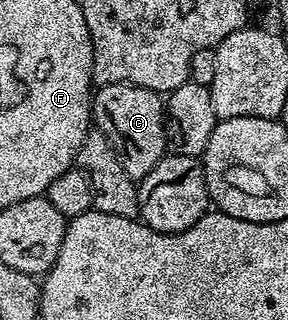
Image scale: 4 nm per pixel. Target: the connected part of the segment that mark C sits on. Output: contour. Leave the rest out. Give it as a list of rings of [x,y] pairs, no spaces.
[[[102,84],[92,93],[91,116],[96,127],[115,146],[123,170],[139,182],[166,155],[165,105],[156,92],[134,84]]]

